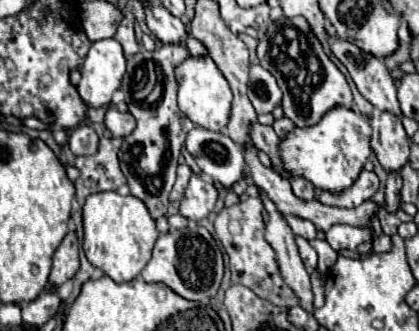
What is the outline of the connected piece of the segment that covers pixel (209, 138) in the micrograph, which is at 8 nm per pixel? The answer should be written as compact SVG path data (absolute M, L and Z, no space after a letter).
M195 126L185 136L185 148L193 154L197 166L213 180L219 180L225 188L231 188L233 182L241 180L241 172L245 168L243 150L237 148L229 136L205 132Z

